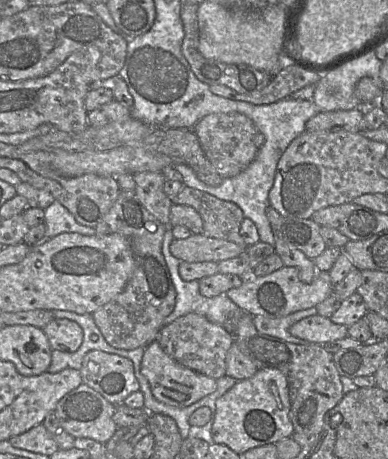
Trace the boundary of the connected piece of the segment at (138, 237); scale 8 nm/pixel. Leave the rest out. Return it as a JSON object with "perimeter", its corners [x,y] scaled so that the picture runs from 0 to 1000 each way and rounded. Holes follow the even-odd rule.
{"perimeter":[[[312,414],[302,436],[263,481],[247,492],[250,514],[268,514],[302,508],[335,527],[345,586],[322,627],[276,662],[247,675],[237,688],[247,710],[260,721],[276,747],[302,760],[343,763],[358,756],[379,756],[387,747],[407,741],[412,719],[418,717],[423,695],[436,688],[451,671],[454,632],[443,606],[418,553],[418,527],[428,497],[438,492],[420,490],[397,468],[392,468],[358,438],[348,414]],[[392,484],[405,499],[397,508],[384,505],[374,488]]]}

